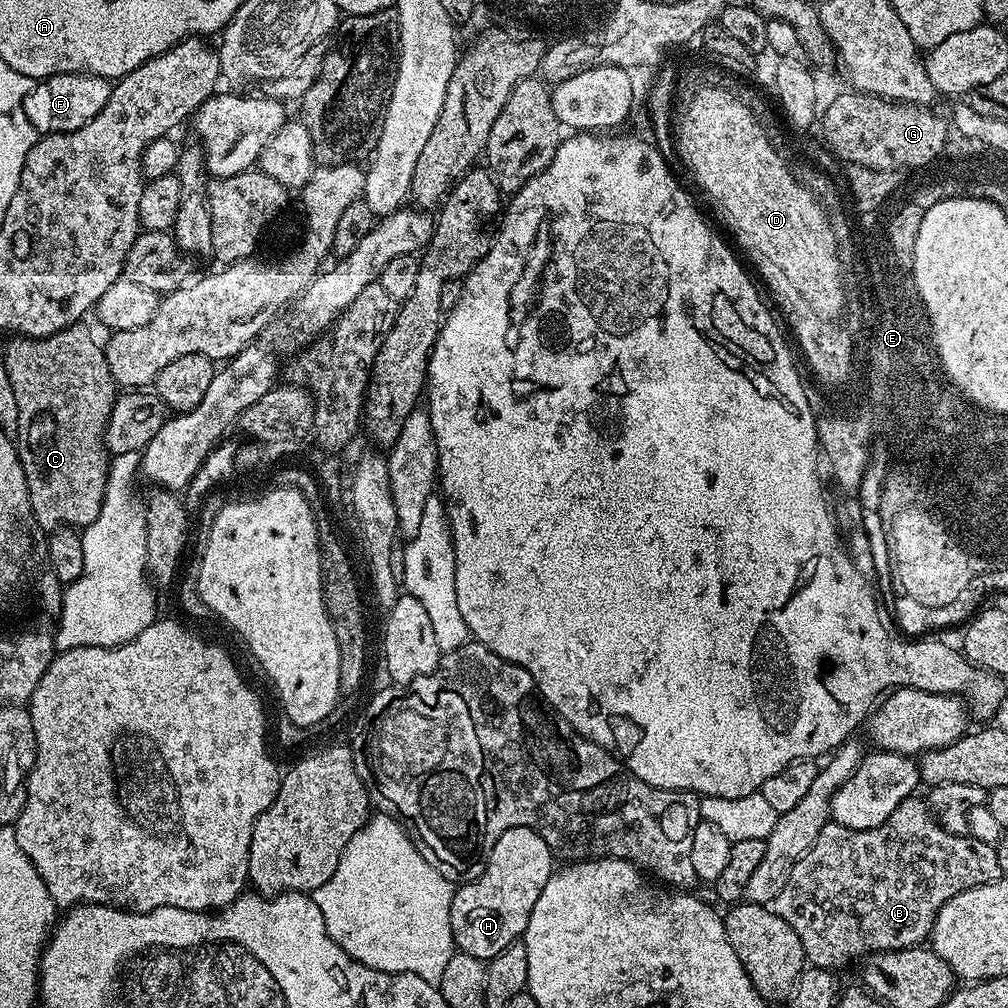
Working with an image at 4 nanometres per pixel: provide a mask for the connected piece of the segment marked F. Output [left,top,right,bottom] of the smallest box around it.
[24,72,114,133]

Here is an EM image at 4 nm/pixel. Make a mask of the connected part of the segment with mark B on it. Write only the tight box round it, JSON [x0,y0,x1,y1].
[770,798,1002,970]

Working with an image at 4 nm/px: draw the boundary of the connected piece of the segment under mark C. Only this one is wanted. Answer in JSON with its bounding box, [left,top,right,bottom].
[3,323,118,530]

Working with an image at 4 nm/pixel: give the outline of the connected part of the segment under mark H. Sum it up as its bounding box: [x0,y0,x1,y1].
[450,828,554,962]

